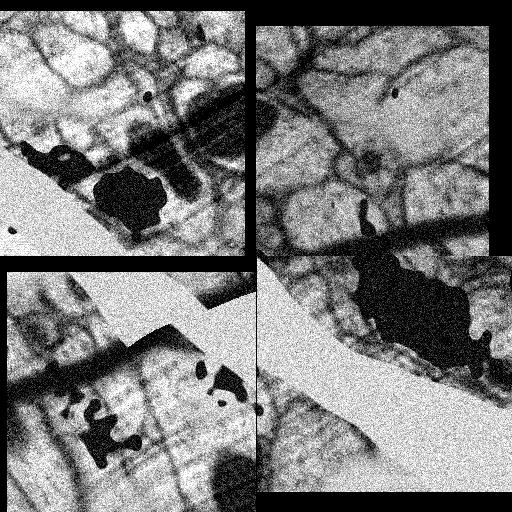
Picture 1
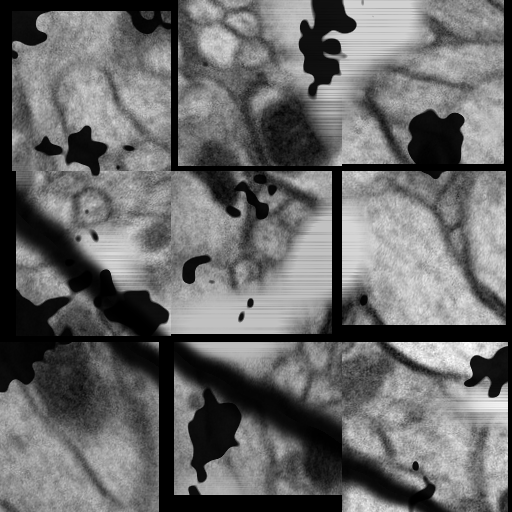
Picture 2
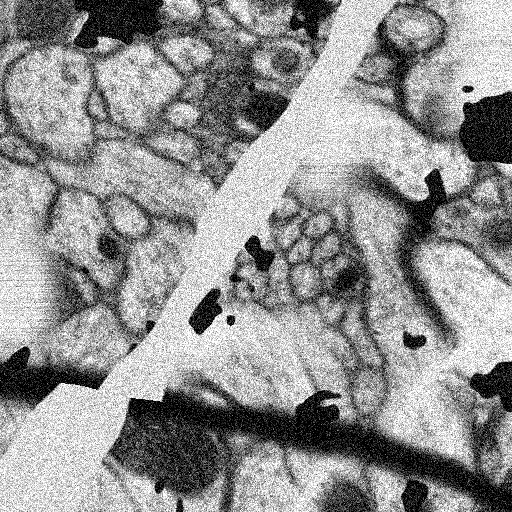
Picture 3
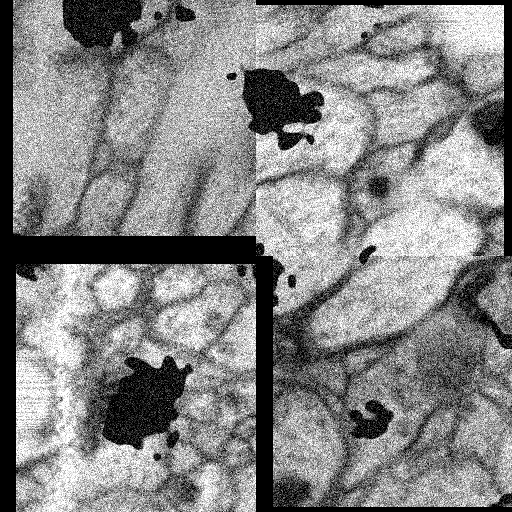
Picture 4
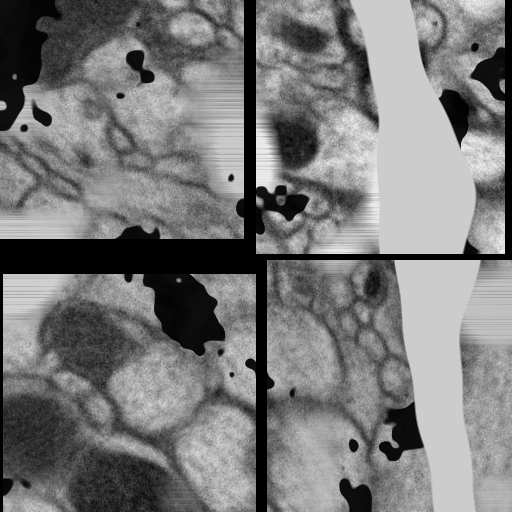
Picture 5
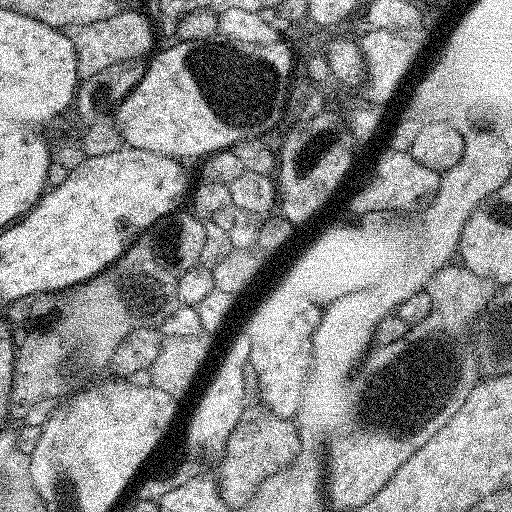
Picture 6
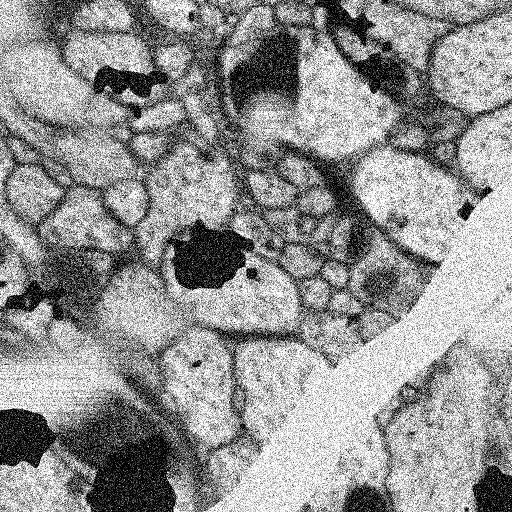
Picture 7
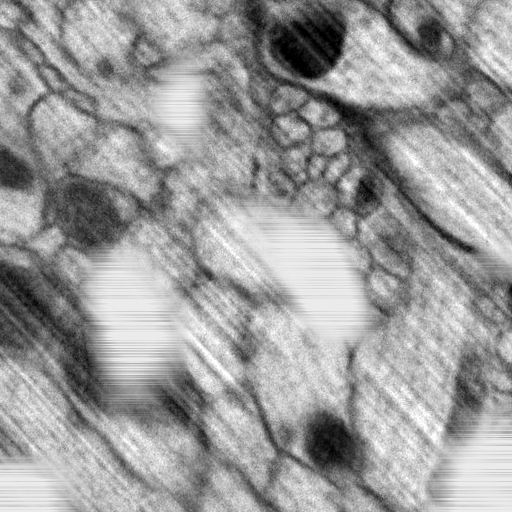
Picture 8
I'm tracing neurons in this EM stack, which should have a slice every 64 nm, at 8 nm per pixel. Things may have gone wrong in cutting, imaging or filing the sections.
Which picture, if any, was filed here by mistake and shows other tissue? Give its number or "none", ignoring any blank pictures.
none

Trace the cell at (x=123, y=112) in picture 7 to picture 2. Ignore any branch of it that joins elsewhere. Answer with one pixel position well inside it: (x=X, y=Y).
(x=147, y=160)

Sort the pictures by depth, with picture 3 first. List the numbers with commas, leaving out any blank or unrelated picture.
3, 5, 8, 7, 6, 2, 1, 4

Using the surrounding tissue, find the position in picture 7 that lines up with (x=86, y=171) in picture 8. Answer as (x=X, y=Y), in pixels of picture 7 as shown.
(x=66, y=242)

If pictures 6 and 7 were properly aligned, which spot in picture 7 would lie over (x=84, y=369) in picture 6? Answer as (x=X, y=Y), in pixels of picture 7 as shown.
(x=466, y=387)

